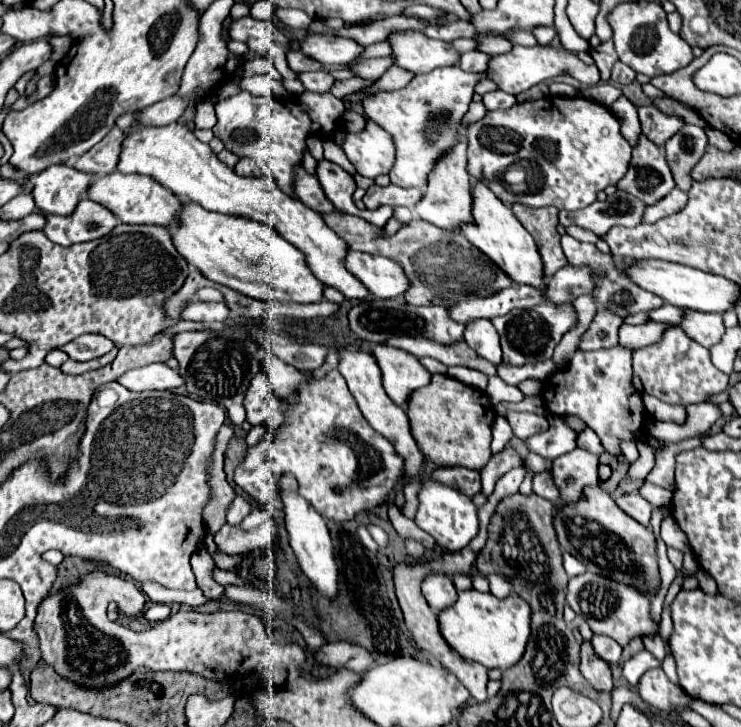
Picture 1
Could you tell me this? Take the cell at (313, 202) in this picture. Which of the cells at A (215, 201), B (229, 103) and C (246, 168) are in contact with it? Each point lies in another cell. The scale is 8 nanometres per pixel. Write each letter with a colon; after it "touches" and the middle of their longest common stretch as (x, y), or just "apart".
A: touches (307, 205)
B: touches (292, 178)
C: apart

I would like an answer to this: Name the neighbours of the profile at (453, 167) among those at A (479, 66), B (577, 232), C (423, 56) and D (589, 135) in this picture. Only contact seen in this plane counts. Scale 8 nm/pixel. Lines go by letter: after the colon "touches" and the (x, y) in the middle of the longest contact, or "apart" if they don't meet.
A: apart
B: apart
C: apart
D: touches (466, 145)

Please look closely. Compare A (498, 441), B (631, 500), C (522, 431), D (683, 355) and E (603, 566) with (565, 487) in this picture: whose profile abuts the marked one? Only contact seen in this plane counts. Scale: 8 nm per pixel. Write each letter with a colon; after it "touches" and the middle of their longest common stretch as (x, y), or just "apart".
A: apart
B: apart
C: apart
D: apart
E: touches (580, 498)

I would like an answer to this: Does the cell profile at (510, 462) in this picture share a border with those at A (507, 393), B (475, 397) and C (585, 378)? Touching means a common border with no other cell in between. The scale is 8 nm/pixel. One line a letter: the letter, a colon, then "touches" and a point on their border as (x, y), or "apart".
A: apart
B: touches (486, 464)
C: apart

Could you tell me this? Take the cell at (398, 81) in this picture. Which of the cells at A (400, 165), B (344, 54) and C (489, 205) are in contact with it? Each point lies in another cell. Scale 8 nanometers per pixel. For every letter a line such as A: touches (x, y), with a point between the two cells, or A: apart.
A: touches (396, 88)
B: apart
C: apart

